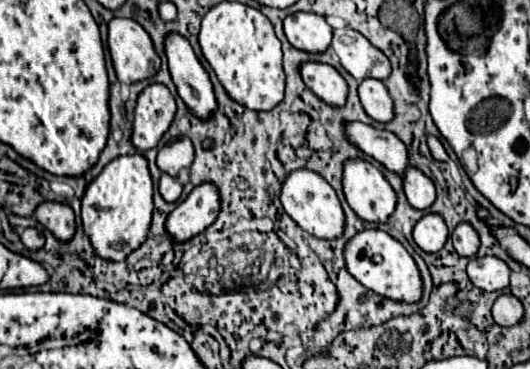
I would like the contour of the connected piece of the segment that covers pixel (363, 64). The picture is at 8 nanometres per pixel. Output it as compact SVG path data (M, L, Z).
M339 28L333 32L331 48L337 52L341 66L357 80L375 78L385 82L391 76L389 58L375 48L363 34L357 34L351 28Z

